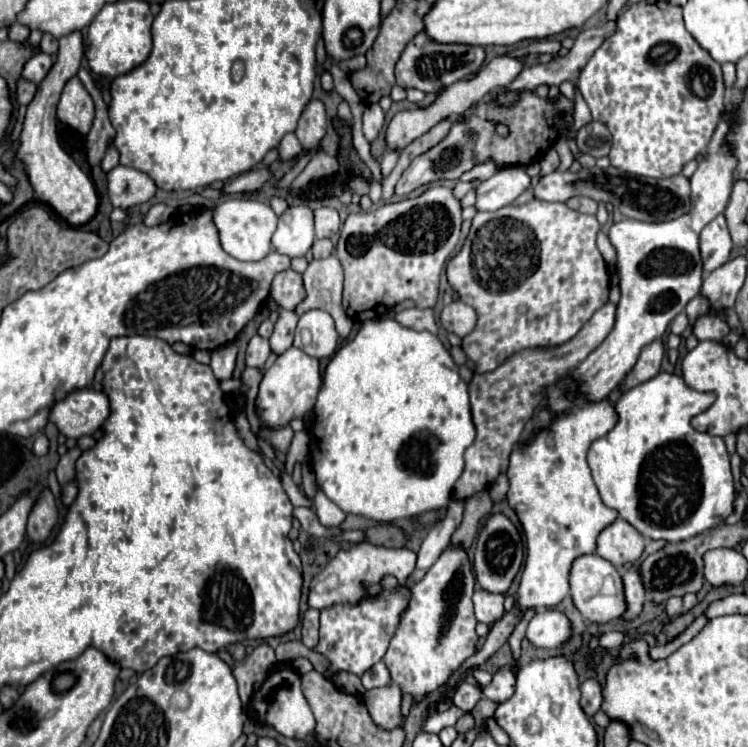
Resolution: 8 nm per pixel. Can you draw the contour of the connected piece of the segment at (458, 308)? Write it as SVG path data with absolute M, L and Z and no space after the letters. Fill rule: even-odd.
M456 300L448 306L444 306L444 310L440 314L440 322L448 332L458 334L460 338L464 338L474 330L474 326L478 322L478 314L472 306Z

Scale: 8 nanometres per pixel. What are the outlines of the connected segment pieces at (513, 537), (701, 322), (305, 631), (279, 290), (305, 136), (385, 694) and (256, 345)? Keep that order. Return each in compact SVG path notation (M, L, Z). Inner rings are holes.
M492 514L478 534L478 544L476 544L476 554L474 554L476 580L480 582L484 590L504 594L510 588L516 572L520 570L522 556L524 556L522 540L516 526L504 514Z
M702 316L702 318L698 318L698 322L693 328L693 334L696 334L696 338L700 338L700 340L718 340L720 342L728 332L730 332L730 328L722 316Z
M310 608L306 614L304 614L304 620L302 620L302 642L306 646L316 646L318 644L318 612L314 608Z
M294 270L280 272L272 282L272 298L286 310L294 310L304 298L302 276Z
M312 100L306 110L302 112L302 118L296 128L296 136L304 150L310 150L320 144L320 140L326 134L326 112L324 104L320 100Z
M390 684L384 688L372 688L372 690L366 690L364 694L364 702L368 706L372 720L378 726L388 730L404 722L400 714L400 700L402 700L402 694L396 684Z
M254 336L248 342L248 350L246 350L246 366L254 366L254 368L264 368L268 356L270 356L270 344L266 338L262 336Z

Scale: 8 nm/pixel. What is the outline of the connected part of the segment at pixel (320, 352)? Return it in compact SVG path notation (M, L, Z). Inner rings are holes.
M308 310L306 314L300 316L296 336L294 336L294 346L296 348L300 348L308 356L314 356L314 358L320 360L320 358L330 358L336 352L338 342L340 342L340 336L336 332L334 318L328 312ZM302 330L310 330L310 334L312 334L312 342L308 346L302 344L302 340L300 340Z

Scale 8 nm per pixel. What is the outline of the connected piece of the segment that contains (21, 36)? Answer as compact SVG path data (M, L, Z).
M12 24L10 26L10 40L26 42L30 36L30 28L24 28L24 24Z

